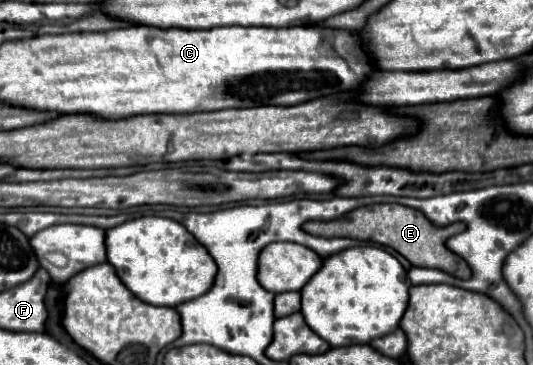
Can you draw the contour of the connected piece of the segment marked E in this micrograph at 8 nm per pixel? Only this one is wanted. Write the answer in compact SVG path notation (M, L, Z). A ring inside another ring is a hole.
M368 205L350 211L346 217L336 219L336 221L310 221L304 225L310 235L320 235L320 237L350 237L356 241L374 241L386 247L392 247L400 255L404 255L414 267L434 267L442 269L454 277L460 279L470 279L470 267L468 263L452 253L446 247L446 241L462 233L466 229L464 223L450 223L444 227L438 227L426 219L426 215L418 209L412 207L402 207L402 205Z

